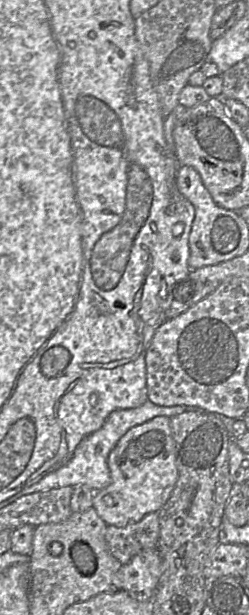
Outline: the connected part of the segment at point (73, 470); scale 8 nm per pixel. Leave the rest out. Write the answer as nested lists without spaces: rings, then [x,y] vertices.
[[[147,400],[141,406],[130,409],[119,409],[113,411],[104,424],[97,431],[85,437],[76,447],[71,458],[58,468],[47,472],[36,482],[19,492],[19,498],[39,491],[47,491],[55,488],[86,485],[95,491],[106,488],[111,483],[110,471],[107,459],[111,450],[119,439],[132,427],[145,423],[157,416],[171,418],[185,411],[201,410],[186,405],[160,406]]]

